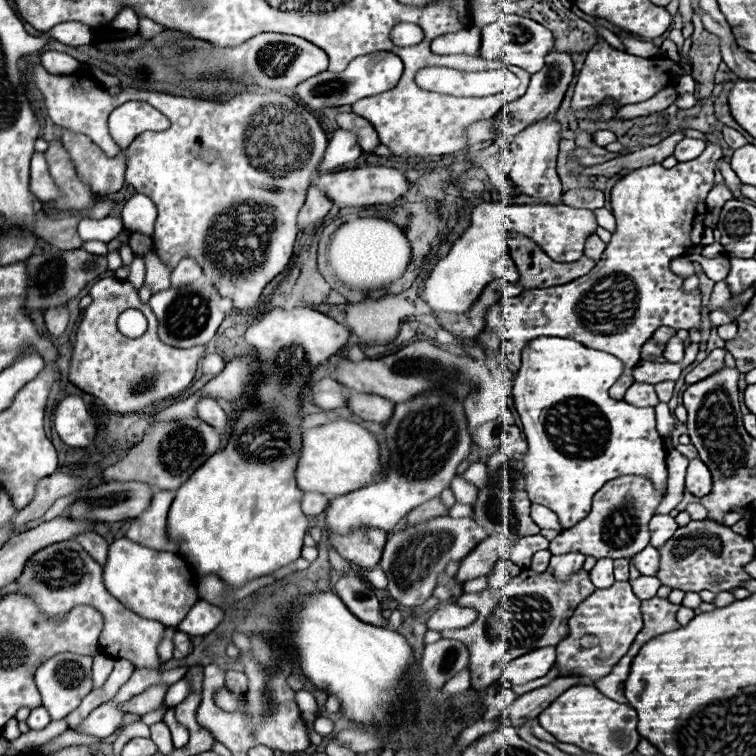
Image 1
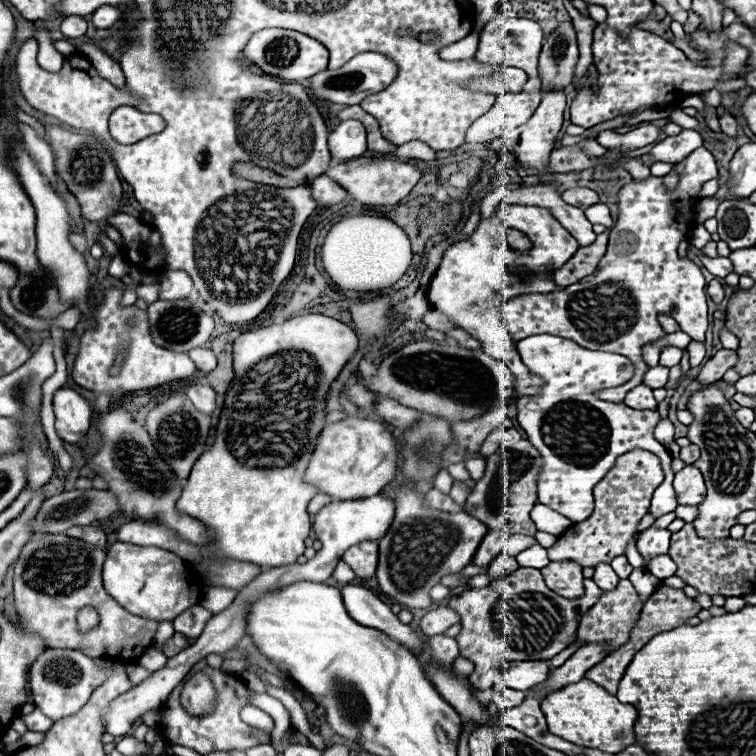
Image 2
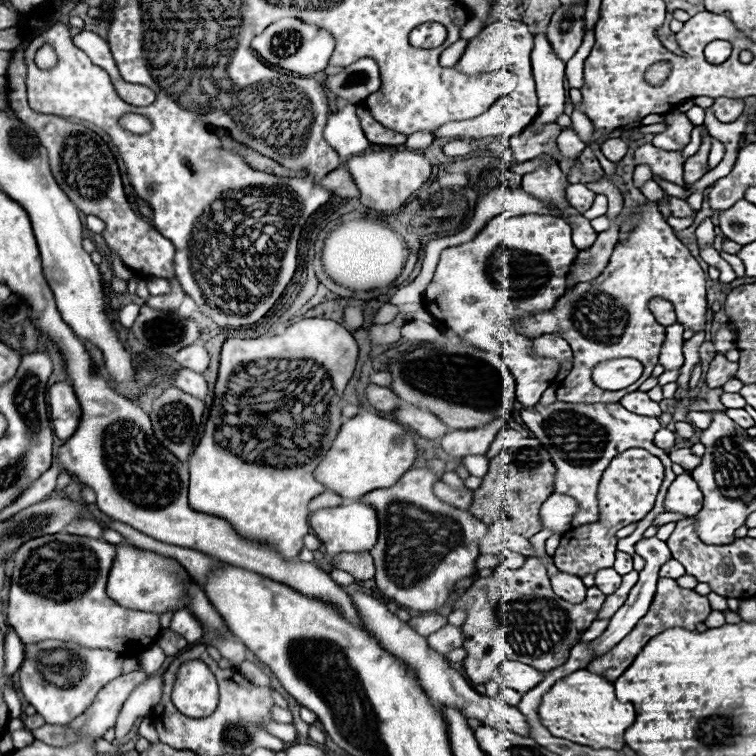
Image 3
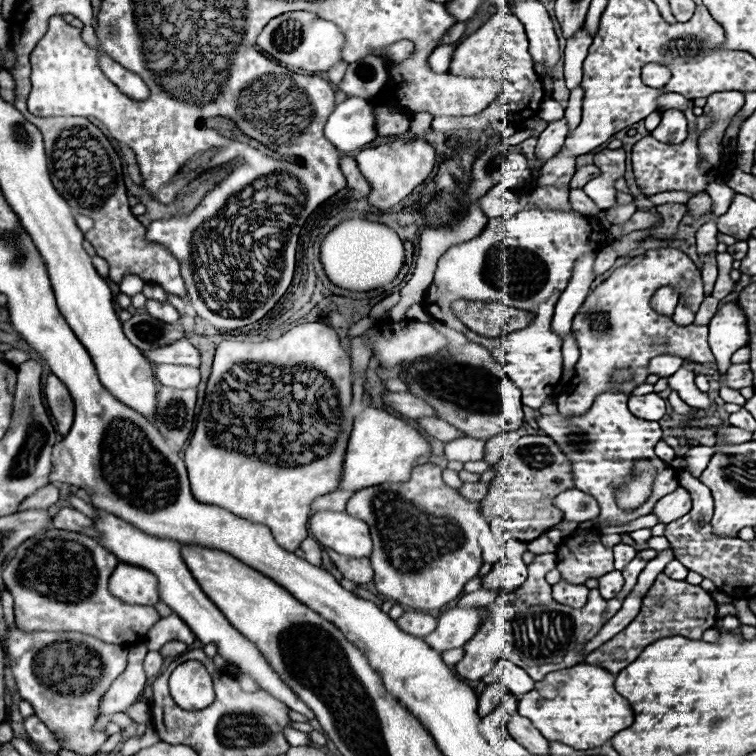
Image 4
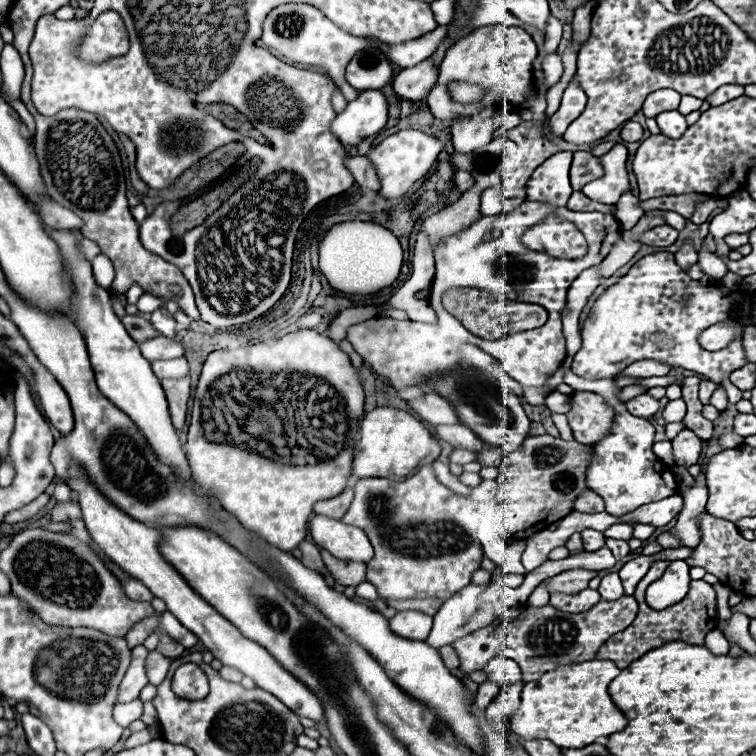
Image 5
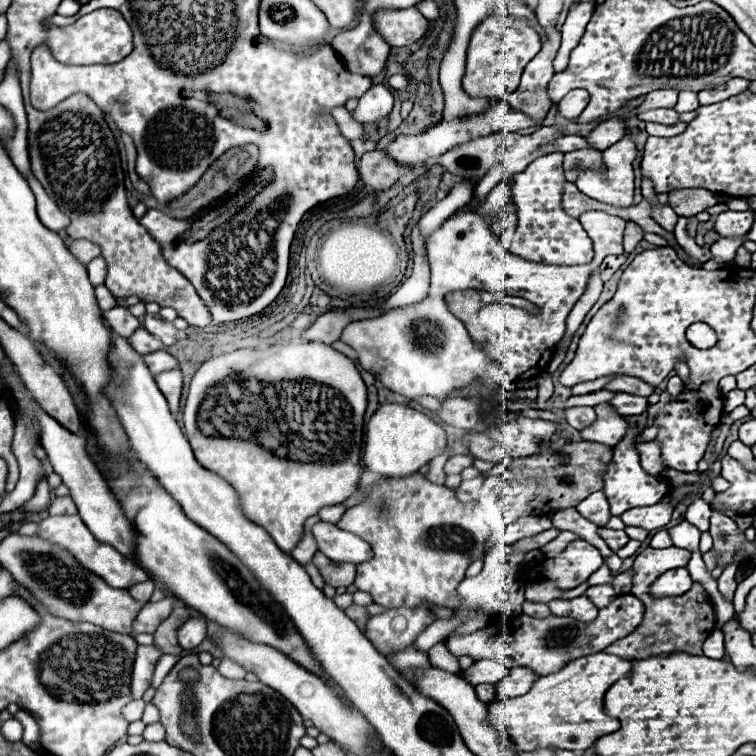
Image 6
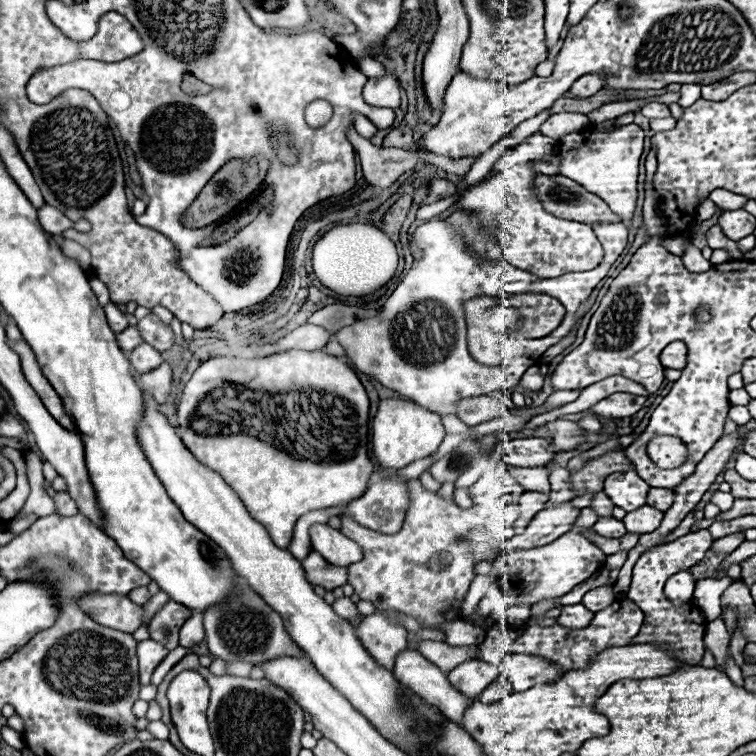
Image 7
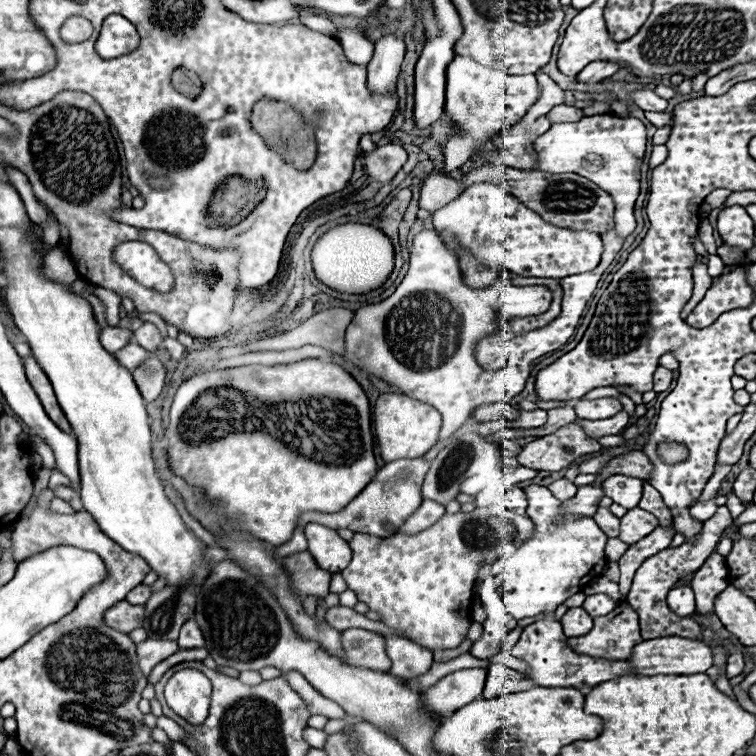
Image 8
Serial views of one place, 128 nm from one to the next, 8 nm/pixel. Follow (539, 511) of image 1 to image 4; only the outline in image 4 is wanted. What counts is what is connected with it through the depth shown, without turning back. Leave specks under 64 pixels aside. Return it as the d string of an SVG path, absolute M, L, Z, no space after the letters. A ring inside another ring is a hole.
M576 488L564 490L554 498L554 506L562 512L564 520L570 522L586 522L598 516L598 504L592 496L578 492Z

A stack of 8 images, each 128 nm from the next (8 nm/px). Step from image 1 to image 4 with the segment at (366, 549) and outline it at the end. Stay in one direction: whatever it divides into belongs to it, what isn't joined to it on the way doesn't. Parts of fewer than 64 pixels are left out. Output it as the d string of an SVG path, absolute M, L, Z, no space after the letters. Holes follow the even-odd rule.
M342 556L336 562L338 570L342 572L344 578L356 582L356 584L364 584L372 580L372 566L368 558L350 558L350 556Z

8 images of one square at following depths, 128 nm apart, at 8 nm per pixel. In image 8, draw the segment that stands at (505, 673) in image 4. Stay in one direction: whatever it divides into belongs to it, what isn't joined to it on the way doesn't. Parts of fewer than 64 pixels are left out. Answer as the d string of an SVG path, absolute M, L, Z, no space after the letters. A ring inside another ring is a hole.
M486 668L456 670L448 676L444 676L442 680L438 680L426 692L422 692L422 698L426 700L428 708L434 714L448 716L454 710L458 710L482 696L486 674L488 674Z

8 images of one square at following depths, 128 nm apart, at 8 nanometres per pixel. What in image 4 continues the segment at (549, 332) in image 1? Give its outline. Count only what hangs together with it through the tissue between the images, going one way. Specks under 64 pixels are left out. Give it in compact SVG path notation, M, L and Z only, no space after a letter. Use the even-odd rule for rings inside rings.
M650 248L644 254L630 258L586 296L582 308L572 320L572 334L576 338L580 358L571 384L566 384L562 394L556 398L558 412L564 416L584 414L597 396L612 390L608 378L614 368L632 368L636 374L634 380L618 388L622 394L632 394L632 390L644 384L648 378L648 362L660 354L674 354L704 366L716 362L706 342L708 326L676 326L672 320L668 320L668 316L658 316L650 308L652 294L662 286L674 286L684 298L684 304L698 312L704 300L702 276L690 256L676 248Z

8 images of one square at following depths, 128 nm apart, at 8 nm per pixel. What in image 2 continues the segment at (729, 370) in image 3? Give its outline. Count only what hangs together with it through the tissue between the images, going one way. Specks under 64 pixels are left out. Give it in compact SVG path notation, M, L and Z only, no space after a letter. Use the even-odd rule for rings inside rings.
M722 348L722 350L718 350L704 366L702 366L702 370L700 370L700 374L696 376L696 380L700 382L700 384L712 384L712 382L718 382L718 380L722 380L722 376L724 376L724 372L728 370L728 368L734 368L736 366L736 352L734 350L726 350L726 348Z

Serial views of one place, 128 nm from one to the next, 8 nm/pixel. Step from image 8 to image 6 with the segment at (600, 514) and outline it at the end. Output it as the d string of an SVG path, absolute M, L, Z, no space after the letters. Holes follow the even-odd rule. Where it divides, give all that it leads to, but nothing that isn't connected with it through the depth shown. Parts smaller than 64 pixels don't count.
M598 528L598 534L606 540L606 544L610 546L612 552L618 552L622 546L626 546L626 542L630 540L626 536L624 530L608 530L608 528Z

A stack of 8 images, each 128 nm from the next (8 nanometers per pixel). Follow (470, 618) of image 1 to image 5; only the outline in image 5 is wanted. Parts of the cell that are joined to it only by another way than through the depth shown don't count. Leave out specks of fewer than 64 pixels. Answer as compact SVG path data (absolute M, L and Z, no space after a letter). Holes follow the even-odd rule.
M402 610L390 618L394 634L410 640L426 640L432 630L432 616L418 610Z

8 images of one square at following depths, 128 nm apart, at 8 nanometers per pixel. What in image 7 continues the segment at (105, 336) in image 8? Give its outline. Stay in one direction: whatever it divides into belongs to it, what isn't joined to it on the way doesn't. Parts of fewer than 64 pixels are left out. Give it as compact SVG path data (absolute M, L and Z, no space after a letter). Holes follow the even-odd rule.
M130 326L130 328L126 328L124 332L116 334L116 340L118 340L118 346L120 346L124 352L130 352L130 350L134 350L136 346L140 346L140 344L144 342L136 326Z

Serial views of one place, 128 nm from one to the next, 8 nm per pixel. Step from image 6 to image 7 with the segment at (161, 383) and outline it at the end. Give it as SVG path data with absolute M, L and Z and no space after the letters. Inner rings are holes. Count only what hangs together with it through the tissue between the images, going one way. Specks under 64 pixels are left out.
M162 364L154 368L154 372L146 372L140 376L142 386L158 404L166 404L170 390L172 390L172 368L168 364Z

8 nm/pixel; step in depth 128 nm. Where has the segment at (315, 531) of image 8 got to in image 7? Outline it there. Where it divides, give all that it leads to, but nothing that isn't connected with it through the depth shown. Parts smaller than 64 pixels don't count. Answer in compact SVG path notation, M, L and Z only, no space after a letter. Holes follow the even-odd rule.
M314 524L310 528L310 538L312 548L334 566L350 566L362 560L362 548L328 524Z

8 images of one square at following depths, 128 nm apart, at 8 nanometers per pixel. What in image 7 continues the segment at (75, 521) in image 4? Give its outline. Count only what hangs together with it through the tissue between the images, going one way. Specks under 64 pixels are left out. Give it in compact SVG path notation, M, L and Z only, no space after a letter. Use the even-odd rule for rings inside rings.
M56 492L54 494L54 502L56 502L56 512L62 516L74 516L78 514L78 508L74 504L74 500L68 496L68 492Z

